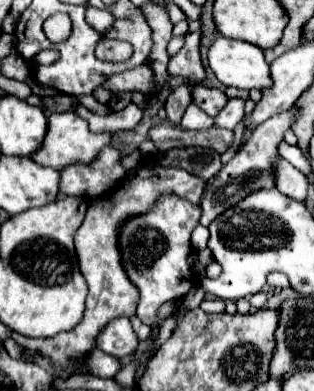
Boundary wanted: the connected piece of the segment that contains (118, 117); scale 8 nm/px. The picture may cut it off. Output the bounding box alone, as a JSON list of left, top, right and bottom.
[75,102,143,132]

